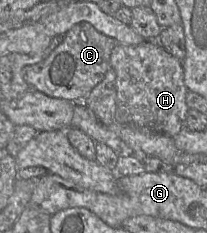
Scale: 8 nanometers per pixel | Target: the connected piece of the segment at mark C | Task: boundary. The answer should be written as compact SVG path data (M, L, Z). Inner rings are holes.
M90 23L75 24L62 42L42 62L24 68L24 80L30 86L51 98L82 102L99 84L110 68L110 56L117 40L97 31Z

